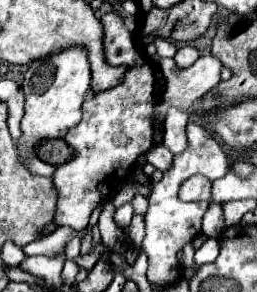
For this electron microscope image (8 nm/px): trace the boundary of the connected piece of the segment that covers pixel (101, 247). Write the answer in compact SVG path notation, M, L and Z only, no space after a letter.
M99 243L92 253L78 256L74 259L74 261L78 264L79 267L91 270L99 260L100 256L107 251L109 251L108 247L102 243Z

